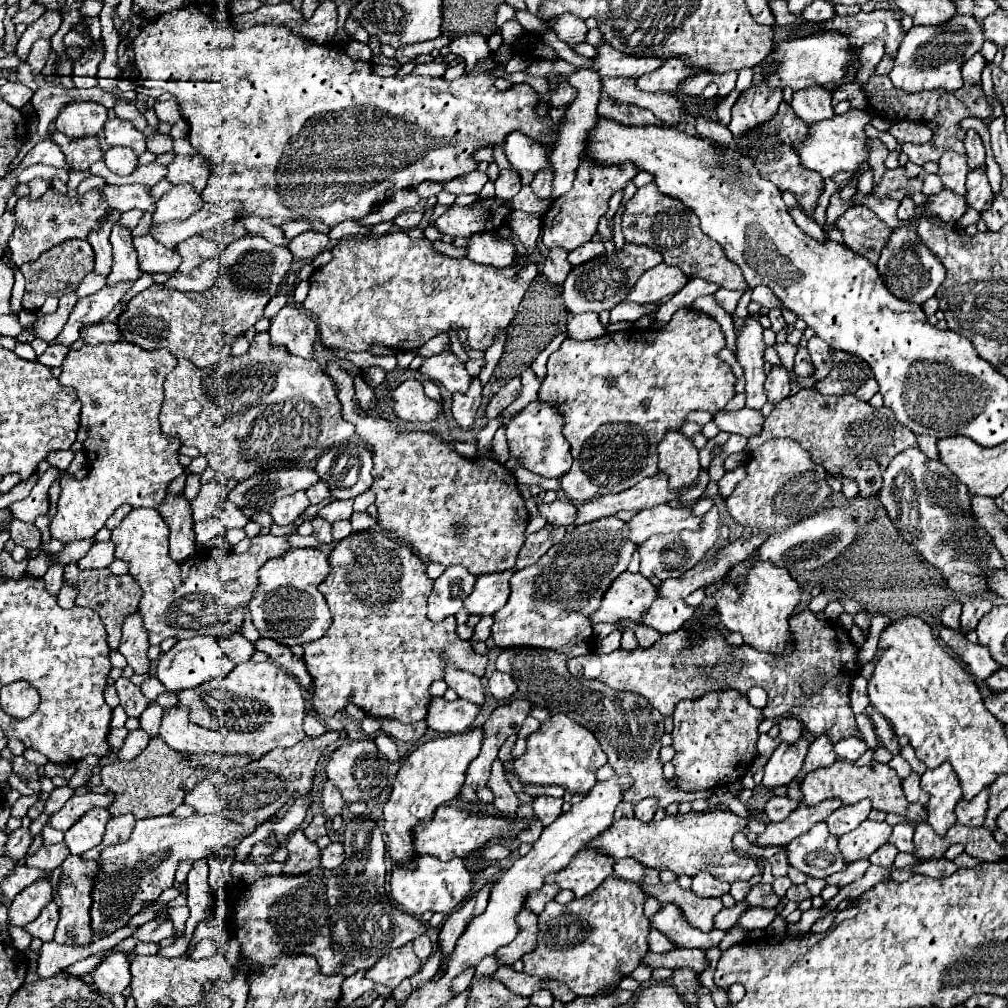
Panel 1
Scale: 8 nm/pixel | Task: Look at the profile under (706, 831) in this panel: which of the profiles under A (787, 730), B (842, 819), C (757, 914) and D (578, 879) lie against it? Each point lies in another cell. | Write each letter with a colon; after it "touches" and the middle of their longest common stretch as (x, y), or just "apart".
A: apart
B: apart
C: apart
D: touches (602, 851)

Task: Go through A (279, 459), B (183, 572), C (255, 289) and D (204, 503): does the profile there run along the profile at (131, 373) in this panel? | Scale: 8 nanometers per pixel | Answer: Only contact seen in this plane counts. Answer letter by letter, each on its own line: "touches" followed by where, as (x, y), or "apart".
A: touches (162, 405)
B: touches (143, 507)
C: touches (150, 349)
D: apart

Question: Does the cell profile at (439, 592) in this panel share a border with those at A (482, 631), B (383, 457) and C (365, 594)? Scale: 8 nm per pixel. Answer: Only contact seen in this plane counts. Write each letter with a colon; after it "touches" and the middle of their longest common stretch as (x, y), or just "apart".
A: apart
B: touches (463, 567)
C: touches (427, 608)

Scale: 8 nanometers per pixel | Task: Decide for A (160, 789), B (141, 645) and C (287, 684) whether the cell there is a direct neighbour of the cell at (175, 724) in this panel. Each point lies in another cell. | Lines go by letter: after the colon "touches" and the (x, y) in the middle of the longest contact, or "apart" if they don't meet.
A: touches (170, 746)
B: apart
C: touches (203, 726)

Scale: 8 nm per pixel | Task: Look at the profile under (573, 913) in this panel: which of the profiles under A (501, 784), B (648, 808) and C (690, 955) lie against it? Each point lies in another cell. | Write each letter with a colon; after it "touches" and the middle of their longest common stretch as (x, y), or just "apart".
A: apart
B: apart
C: touches (642, 957)

